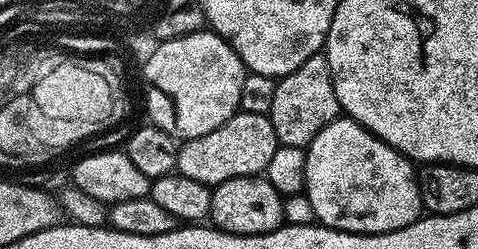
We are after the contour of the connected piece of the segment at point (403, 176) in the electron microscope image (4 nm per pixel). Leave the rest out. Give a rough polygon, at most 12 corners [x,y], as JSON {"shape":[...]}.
{"shape":[[340,115],[306,151],[315,220],[392,233],[424,216],[411,158]]}

